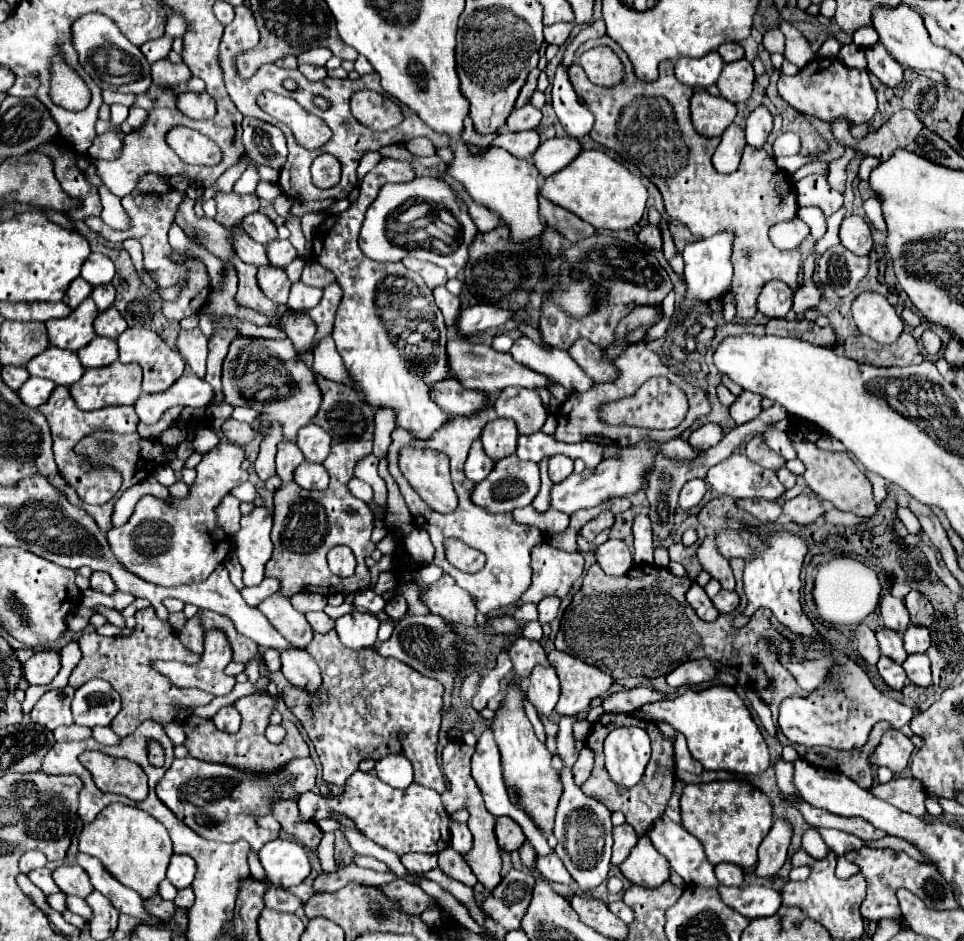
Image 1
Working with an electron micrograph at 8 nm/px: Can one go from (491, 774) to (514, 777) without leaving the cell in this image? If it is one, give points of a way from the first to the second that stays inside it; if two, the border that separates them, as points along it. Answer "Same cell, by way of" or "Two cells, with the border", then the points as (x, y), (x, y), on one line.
Two cells, with the border (489, 729), (492, 730), (494, 740), (496, 741), (497, 747), (499, 748), (503, 781), (505, 782), (505, 787), (508, 790)

